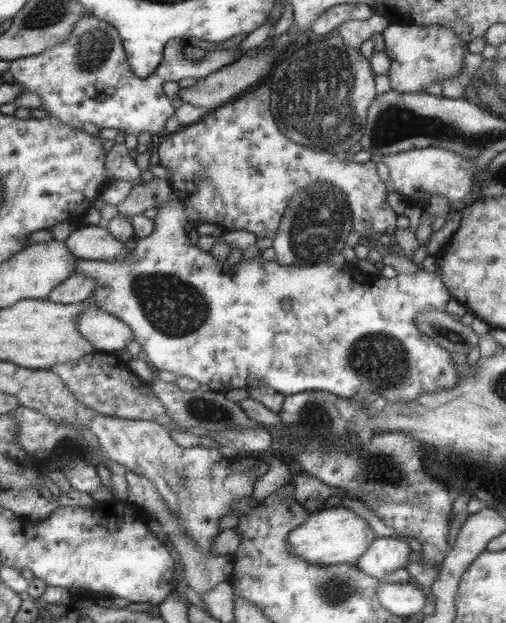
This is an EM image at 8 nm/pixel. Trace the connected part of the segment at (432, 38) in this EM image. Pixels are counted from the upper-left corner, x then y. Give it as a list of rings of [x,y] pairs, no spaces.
[[[392,23],[382,33],[386,42],[387,55],[392,61],[390,72],[391,89],[401,92],[426,92],[430,83],[441,84],[445,78],[451,78],[459,74],[464,65],[464,55],[466,55],[466,44],[450,29],[441,25],[431,26],[405,26]]]

